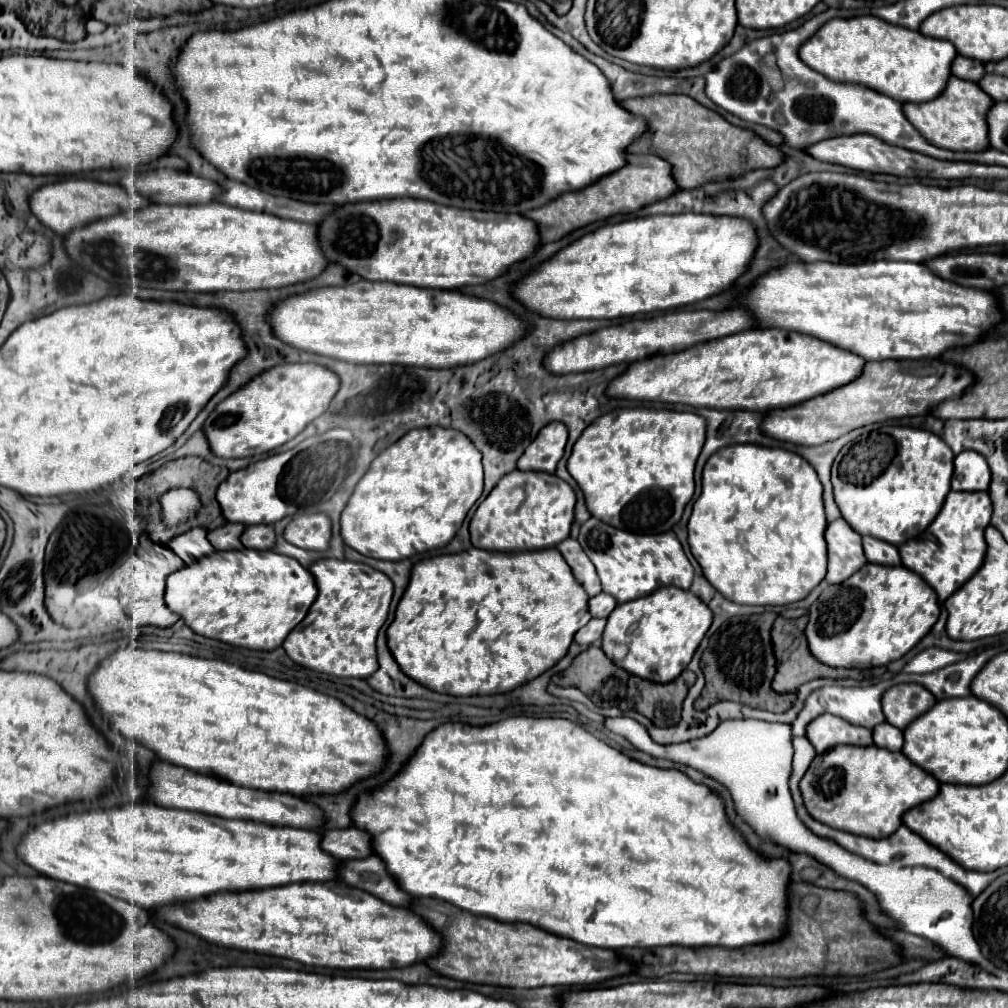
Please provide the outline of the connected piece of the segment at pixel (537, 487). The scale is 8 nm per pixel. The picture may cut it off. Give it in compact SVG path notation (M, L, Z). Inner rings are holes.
M513 470L501 478L501 482L475 510L469 524L471 542L477 548L499 552L553 548L569 536L573 516L575 492L565 480L547 472Z

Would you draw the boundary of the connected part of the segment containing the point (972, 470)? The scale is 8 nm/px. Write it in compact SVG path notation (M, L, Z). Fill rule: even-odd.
M965 450L955 456L951 490L987 490L989 482L991 482L991 470L981 454Z

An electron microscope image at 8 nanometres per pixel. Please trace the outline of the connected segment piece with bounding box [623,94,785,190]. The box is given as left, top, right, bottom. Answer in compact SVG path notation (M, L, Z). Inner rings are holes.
M653 94L649 98L625 100L623 106L633 114L645 116L651 126L649 132L643 138L639 138L635 144L631 144L629 150L633 154L657 154L665 158L673 166L675 180L683 190L699 188L707 182L723 182L729 178L733 180L739 178L741 174L759 168L775 168L785 160L783 152L775 146L769 146L765 140L761 154L759 146L761 140L757 138L755 132L729 124L721 114L705 108L691 96ZM745 140L747 140L747 156L741 156Z

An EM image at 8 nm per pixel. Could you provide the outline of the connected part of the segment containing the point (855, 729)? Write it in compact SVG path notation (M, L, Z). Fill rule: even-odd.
M821 714L807 726L807 738L813 742L817 754L823 754L839 744L873 744L873 736L869 728L849 724L843 718L833 714Z

